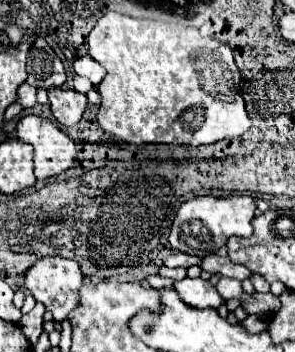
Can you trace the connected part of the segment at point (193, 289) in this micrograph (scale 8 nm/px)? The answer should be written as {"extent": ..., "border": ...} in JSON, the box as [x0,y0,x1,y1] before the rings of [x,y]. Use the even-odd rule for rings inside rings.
{"extent":[174,278,224,308],"border":[[[184,278],[174,286],[174,290],[178,290],[180,300],[194,308],[218,308],[224,302],[216,288],[202,278]]]}

